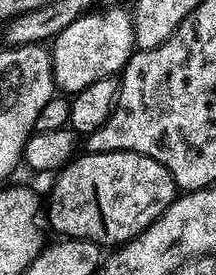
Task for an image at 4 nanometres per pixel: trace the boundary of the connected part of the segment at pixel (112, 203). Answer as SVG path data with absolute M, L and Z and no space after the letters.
M82 152L56 174L57 198L53 201L51 217L62 229L66 238L81 237L84 241L93 241L102 247L124 245L133 237L139 236L149 224L163 215L163 211L179 190L171 171L155 159L142 153L90 153Z

